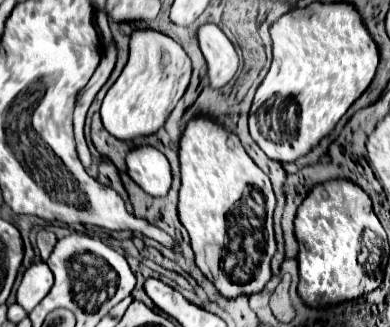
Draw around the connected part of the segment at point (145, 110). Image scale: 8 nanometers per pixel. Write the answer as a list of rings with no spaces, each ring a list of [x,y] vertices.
[[[138,30],[130,38],[130,58],[120,78],[106,92],[100,116],[104,128],[118,140],[132,140],[138,136],[150,136],[160,130],[174,110],[176,102],[184,96],[190,82],[190,58],[172,38],[154,32]]]

